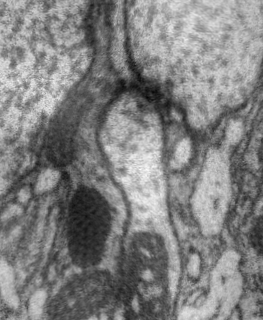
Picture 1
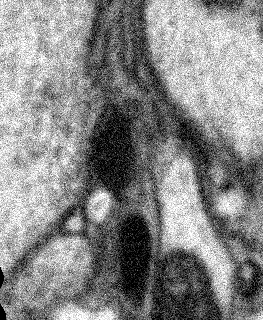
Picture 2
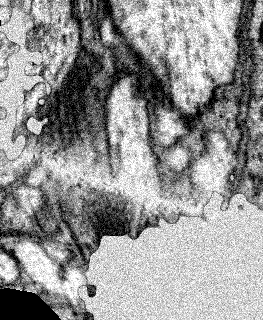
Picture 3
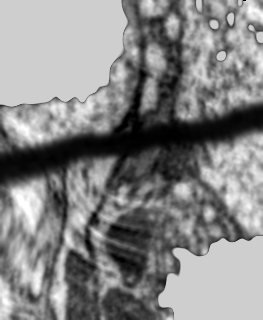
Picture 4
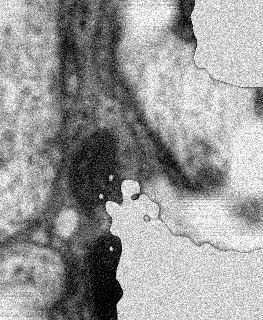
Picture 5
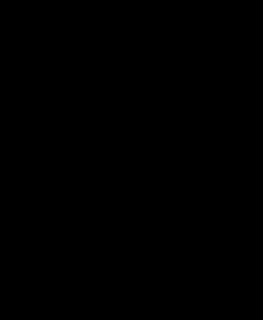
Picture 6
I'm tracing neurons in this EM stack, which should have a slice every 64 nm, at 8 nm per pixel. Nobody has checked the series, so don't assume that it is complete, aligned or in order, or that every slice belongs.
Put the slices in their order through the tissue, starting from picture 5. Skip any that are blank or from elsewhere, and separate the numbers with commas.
5, 2, 3, 1, 4

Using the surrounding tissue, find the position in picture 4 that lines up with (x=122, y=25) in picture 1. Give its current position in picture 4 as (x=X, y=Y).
(x=144, y=80)

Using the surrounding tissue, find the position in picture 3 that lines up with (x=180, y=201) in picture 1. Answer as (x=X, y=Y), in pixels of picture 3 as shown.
(x=171, y=177)

